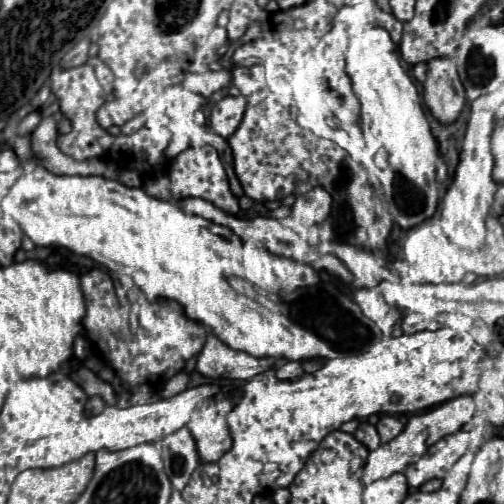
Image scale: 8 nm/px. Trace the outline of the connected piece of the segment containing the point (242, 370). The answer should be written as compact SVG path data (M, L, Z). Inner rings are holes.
M210 333L206 339L206 345L198 355L196 369L198 373L210 379L220 379L220 377L250 379L254 375L264 373L270 365L272 365L272 359L256 359L248 353L234 351Z

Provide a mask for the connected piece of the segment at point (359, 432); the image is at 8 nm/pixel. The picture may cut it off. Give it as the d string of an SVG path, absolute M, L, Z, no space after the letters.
M362 421L362 423L358 425L358 429L354 431L354 437L356 437L360 443L364 443L370 451L374 451L374 447L380 445L378 431L376 431L376 427L370 425L368 421Z

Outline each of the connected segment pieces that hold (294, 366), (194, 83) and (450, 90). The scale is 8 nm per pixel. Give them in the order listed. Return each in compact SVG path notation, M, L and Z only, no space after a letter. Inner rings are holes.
M288 361L276 369L276 377L282 381L294 381L294 379L300 379L302 375L304 375L304 369L296 361Z
M228 69L220 71L200 71L200 73L188 73L186 75L186 87L194 93L200 93L204 97L210 97L214 91L226 87L232 83L232 73Z
M436 57L428 61L424 81L424 103L442 123L452 123L466 101L456 63L452 57Z

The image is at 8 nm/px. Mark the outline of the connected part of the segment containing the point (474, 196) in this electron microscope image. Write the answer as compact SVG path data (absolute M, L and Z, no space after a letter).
M486 111L472 113L468 121L468 131L464 137L464 149L460 155L460 163L456 167L456 175L452 185L448 187L444 199L442 199L442 209L440 209L440 227L450 233L450 241L456 243L460 249L466 251L476 251L484 243L484 223L490 213L494 193L498 185L492 179L492 167L494 167L494 157L490 153L490 131L494 127L494 117Z

